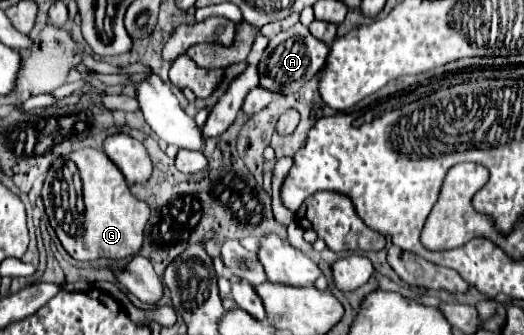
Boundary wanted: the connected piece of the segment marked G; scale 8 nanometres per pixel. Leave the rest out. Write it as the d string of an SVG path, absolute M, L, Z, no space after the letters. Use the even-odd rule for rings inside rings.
M82 148L60 158L58 164L52 162L44 180L42 202L64 250L76 260L118 260L136 254L150 216L148 204L132 196L118 166L96 148ZM68 160L74 162L74 168L64 166ZM76 204L84 204L84 208L78 210Z

